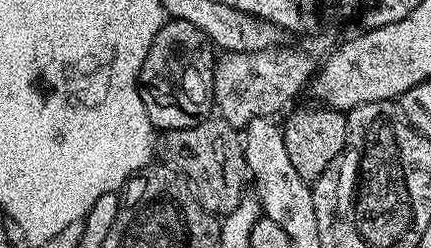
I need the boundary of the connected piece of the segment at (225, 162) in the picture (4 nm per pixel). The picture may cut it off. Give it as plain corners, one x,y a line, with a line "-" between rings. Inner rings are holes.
221,118
202,120
197,126
189,126
185,130
160,131
153,140
153,152
162,163
177,169
195,189
195,197
201,206
212,216
222,218
231,213
245,199
243,187
249,181
247,160
243,156
243,142
240,133
231,124
226,124

